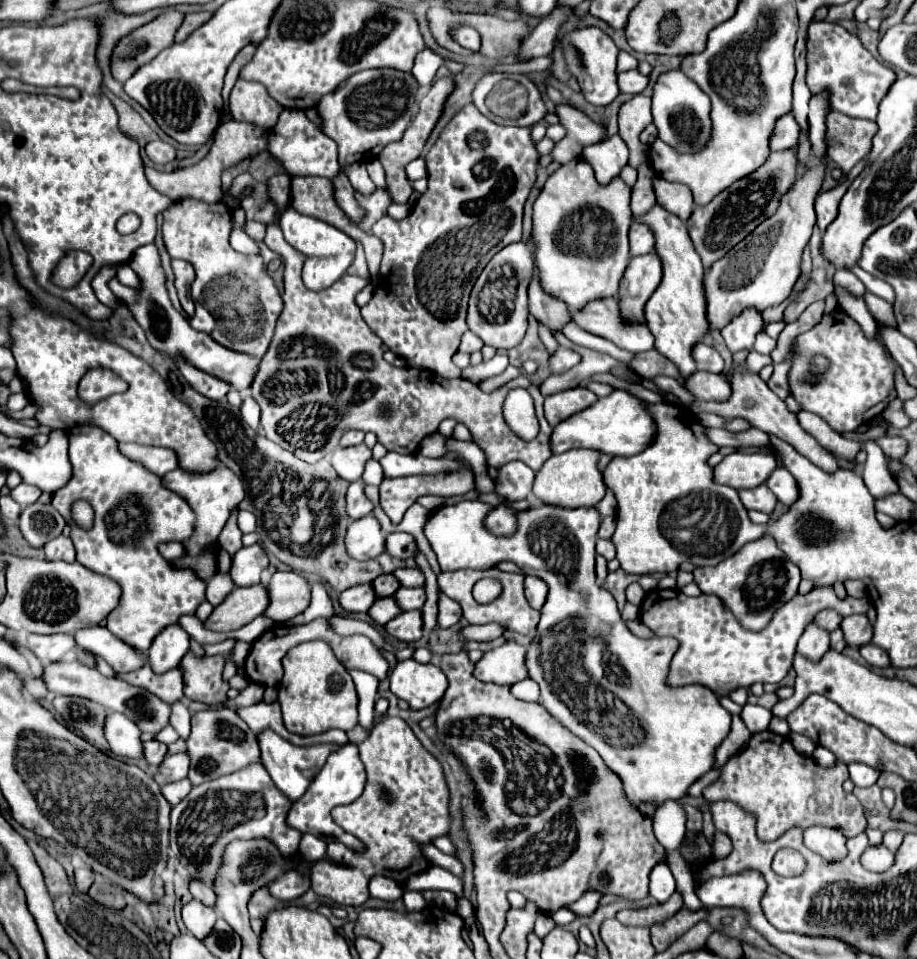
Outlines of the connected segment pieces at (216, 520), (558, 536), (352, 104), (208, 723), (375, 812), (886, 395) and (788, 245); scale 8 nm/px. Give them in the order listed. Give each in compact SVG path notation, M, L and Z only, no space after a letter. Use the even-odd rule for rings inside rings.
M222 465L222 469L216 469L214 473L204 473L202 477L190 477L190 473L182 473L182 469L174 469L170 473L166 473L162 477L162 485L174 493L178 493L180 497L184 497L190 505L190 509L194 511L196 523L194 523L194 533L190 535L188 541L184 541L184 551L186 555L180 559L170 561L176 569L192 569L196 573L196 577L200 577L202 581L208 581L210 577L214 577L218 573L218 559L216 559L216 551L208 551L212 545L216 545L220 531L224 529L230 513L238 507L238 503L246 497L244 485L242 481L228 469Z
M466 499L432 511L424 525L424 535L438 555L440 569L490 569L500 561L512 561L522 567L526 575L544 579L548 585L548 599L524 661L528 677L540 685L540 703L562 721L562 725L600 753L604 763L622 779L624 795L632 807L638 809L640 803L662 805L668 799L686 797L688 787L712 769L714 749L730 731L730 713L708 687L668 687L666 673L678 651L678 639L652 637L646 641L632 635L620 617L614 597L596 585L595 546L602 519L600 513L594 507L566 509L544 503L532 505L526 511L518 511L518 527L512 535L496 537L484 527L490 509L492 505L488 503Z
M390 67L366 69L348 77L342 85L338 85L338 89L326 93L326 97L322 97L322 101L318 103L318 111L324 121L324 133L338 143L340 171L334 179L330 179L334 187L334 201L354 225L362 223L366 211L358 205L354 197L354 187L344 175L344 167L350 163L374 159L388 143L402 137L412 119L416 89L420 89L420 85L412 73Z
M204 709L192 715L192 733L186 739L188 753L192 759L188 779L192 785L200 785L222 775L244 769L246 765L260 763L260 747L250 727L232 709Z
M388 717L374 725L370 737L358 747L368 773L366 789L354 803L336 807L332 817L344 831L362 841L364 851L358 853L346 845L328 845L330 857L350 867L320 861L312 865L310 875L312 891L340 905L362 905L370 897L368 881L374 875L394 877L402 885L412 873L424 871L428 861L420 851L420 843L430 843L434 837L446 835L450 827L448 789L442 767L420 745L404 719Z
M840 307L826 313L810 331L798 335L796 343L798 357L790 371L792 395L802 409L826 419L832 429L838 429L838 433L856 431L856 427L870 423L882 413L882 405L896 399L894 375L900 365L892 355L888 355L878 339L868 339L854 319L844 319L844 311ZM814 353L826 353L826 357L830 357L830 373L826 373L820 389L798 389L798 377L806 373L806 365L810 365L810 357Z
M810 153L810 161L806 165L798 163L798 167L802 169L802 173L782 195L776 213L764 219L746 239L742 239L734 249L730 249L730 253L726 253L722 261L716 261L710 273L706 273L704 285L708 299L708 321L712 329L722 329L746 307L758 307L764 311L782 303L790 295L796 279L800 277L802 251L810 241L812 229L816 225L814 199L824 183L828 155L816 159L814 153Z

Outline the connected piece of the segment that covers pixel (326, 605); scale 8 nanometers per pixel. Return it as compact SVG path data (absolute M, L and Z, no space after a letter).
M320 581L312 583L312 601L310 601L310 607L306 611L302 611L298 617L294 617L290 621L290 625L302 625L302 623L308 623L308 621L312 621L316 617L330 619L330 617L338 615L336 609L332 607L332 599L330 599L328 591L322 589L322 585L324 583L320 583Z

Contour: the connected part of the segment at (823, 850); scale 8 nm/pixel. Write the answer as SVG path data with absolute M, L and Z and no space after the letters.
M812 825L804 831L804 843L808 849L820 853L822 857L828 857L830 861L846 857L846 837L840 829L824 827L824 825Z

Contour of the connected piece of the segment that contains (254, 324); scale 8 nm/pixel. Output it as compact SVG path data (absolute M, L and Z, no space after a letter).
M182 199L164 213L164 243L172 257L180 257L196 269L196 281L192 283L196 315L190 319L190 325L210 333L230 349L262 357L272 341L282 311L282 297L266 273L262 257L242 255L230 247L232 227L232 209L226 203L208 205L196 199Z

